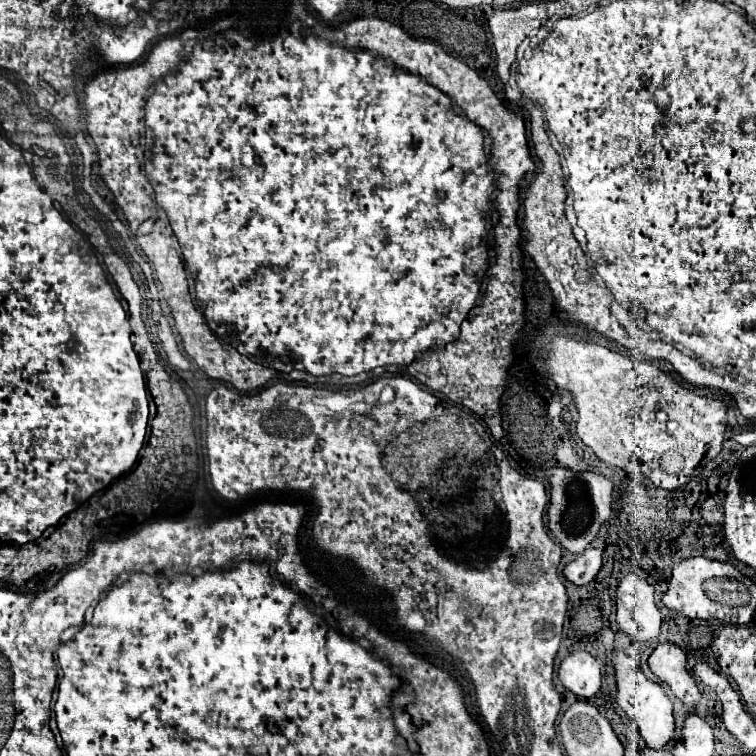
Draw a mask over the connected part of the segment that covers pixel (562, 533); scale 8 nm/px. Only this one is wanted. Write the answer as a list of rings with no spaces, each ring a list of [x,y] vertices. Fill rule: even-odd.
[[[566,467],[550,469],[548,481],[550,481],[548,529],[564,549],[572,553],[584,553],[590,541],[598,535],[600,525],[608,521],[612,515],[614,483],[596,471],[572,471]]]

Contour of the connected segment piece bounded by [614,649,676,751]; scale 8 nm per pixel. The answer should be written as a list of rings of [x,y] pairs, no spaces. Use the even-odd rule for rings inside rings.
[[[614,651],[614,667],[616,667],[616,683],[618,683],[618,695],[616,695],[616,703],[636,721],[640,735],[646,743],[646,747],[650,749],[664,749],[666,745],[670,745],[674,741],[674,717],[672,717],[672,701],[670,697],[664,693],[664,689],[660,687],[660,683],[650,681],[638,661],[634,657],[630,657],[628,653]]]

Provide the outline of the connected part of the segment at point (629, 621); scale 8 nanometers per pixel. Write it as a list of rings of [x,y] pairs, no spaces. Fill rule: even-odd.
[[[628,575],[616,589],[618,627],[636,641],[658,641],[662,613],[654,603],[654,587],[636,575]]]

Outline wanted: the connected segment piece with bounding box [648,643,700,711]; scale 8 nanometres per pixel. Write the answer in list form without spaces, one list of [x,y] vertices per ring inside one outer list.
[[[660,643],[648,659],[650,671],[670,687],[676,699],[680,699],[690,711],[700,703],[700,691],[686,669],[686,655],[674,643]]]

